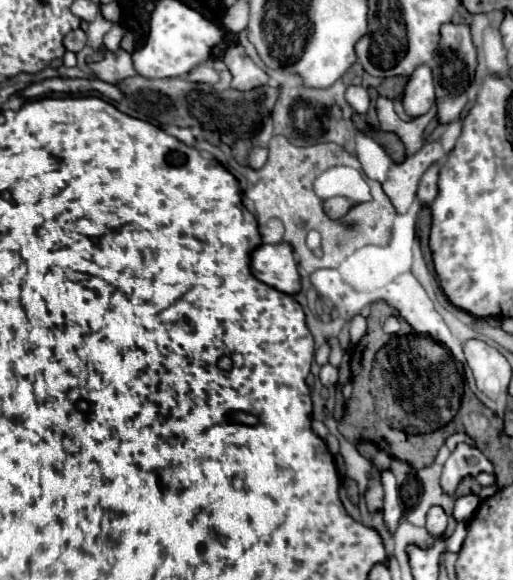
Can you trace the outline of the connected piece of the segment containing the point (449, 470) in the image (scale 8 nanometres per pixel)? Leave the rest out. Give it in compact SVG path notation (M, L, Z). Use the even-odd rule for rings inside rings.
M458 443L456 449L450 453L448 461L444 463L442 489L452 495L456 491L458 483L466 475L478 475L482 471L486 471L486 473L494 471L492 463L482 455L482 451L478 451L478 447L472 447L468 443Z

